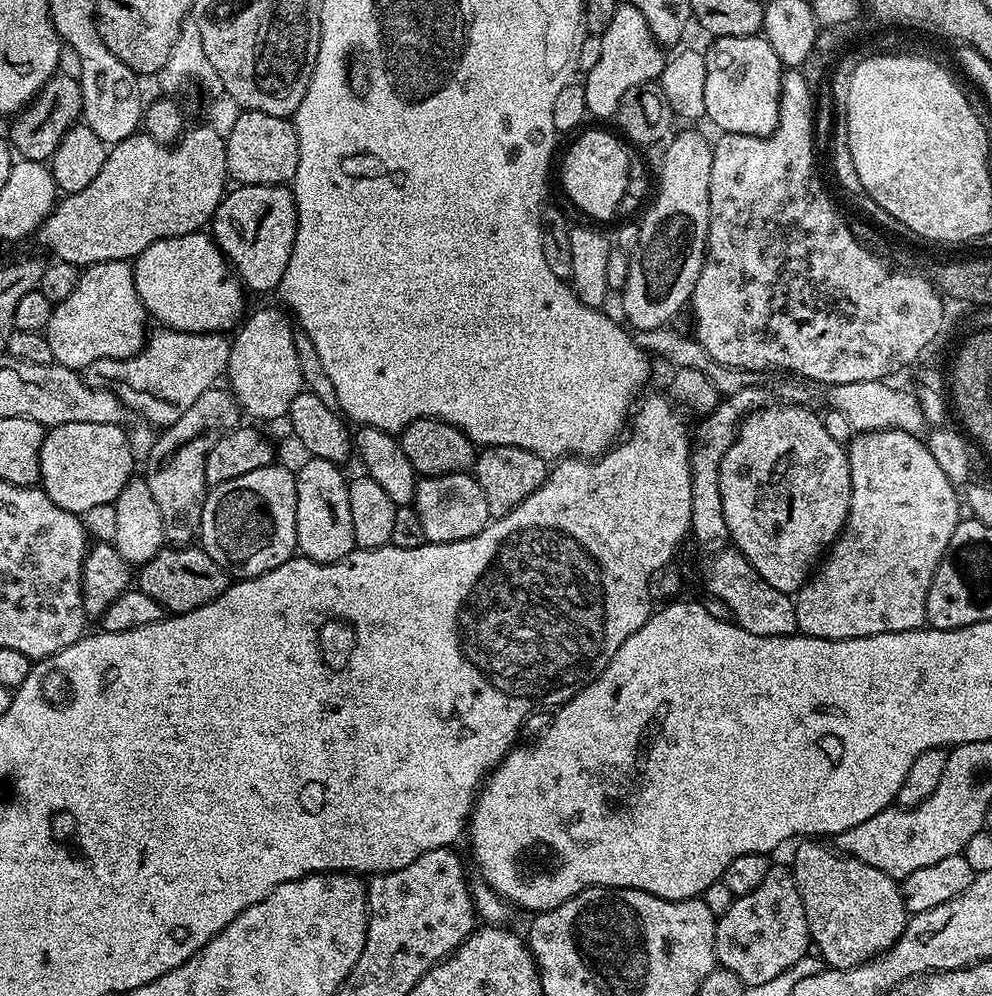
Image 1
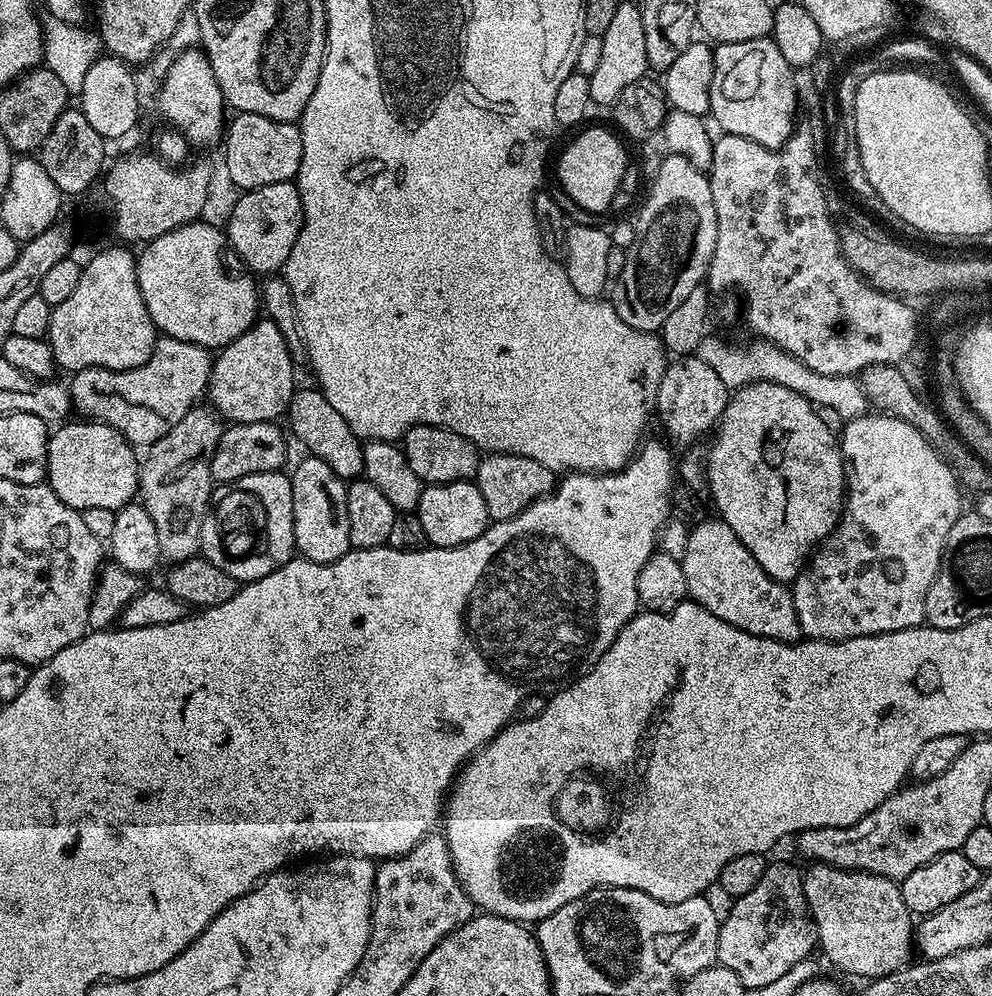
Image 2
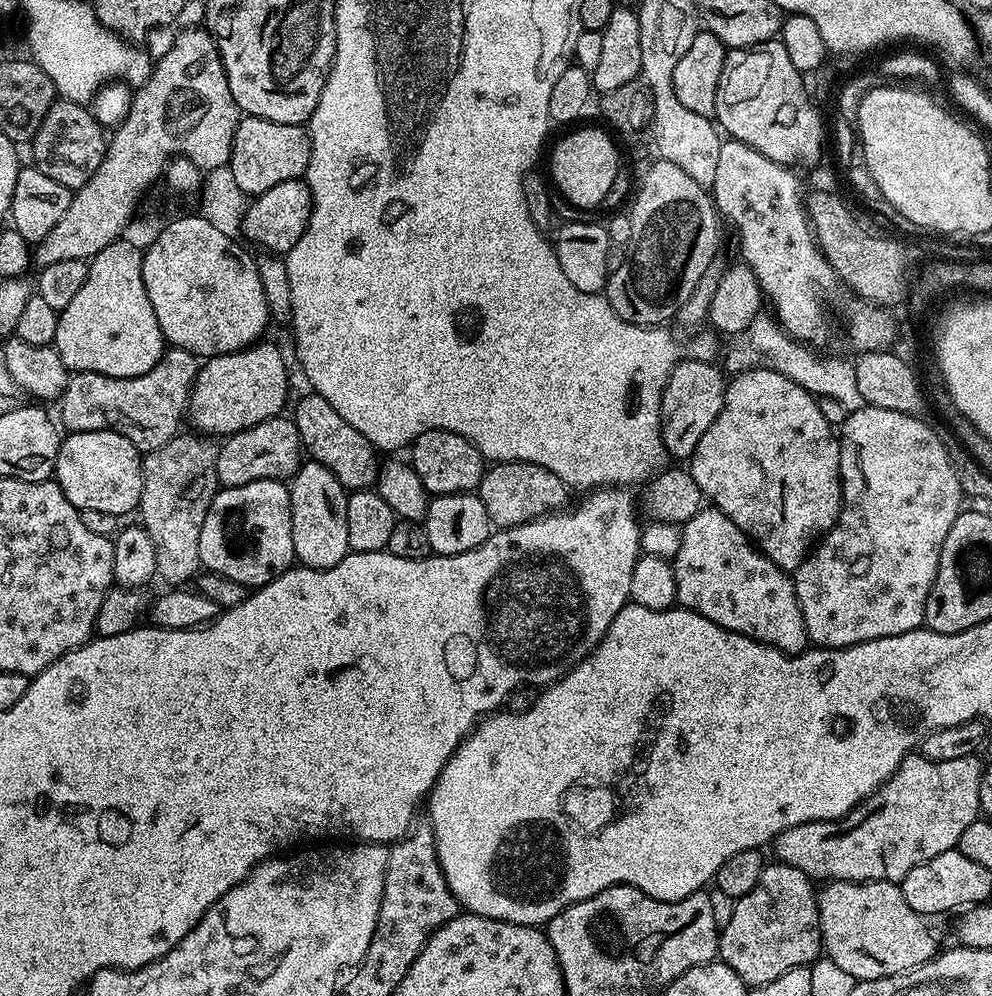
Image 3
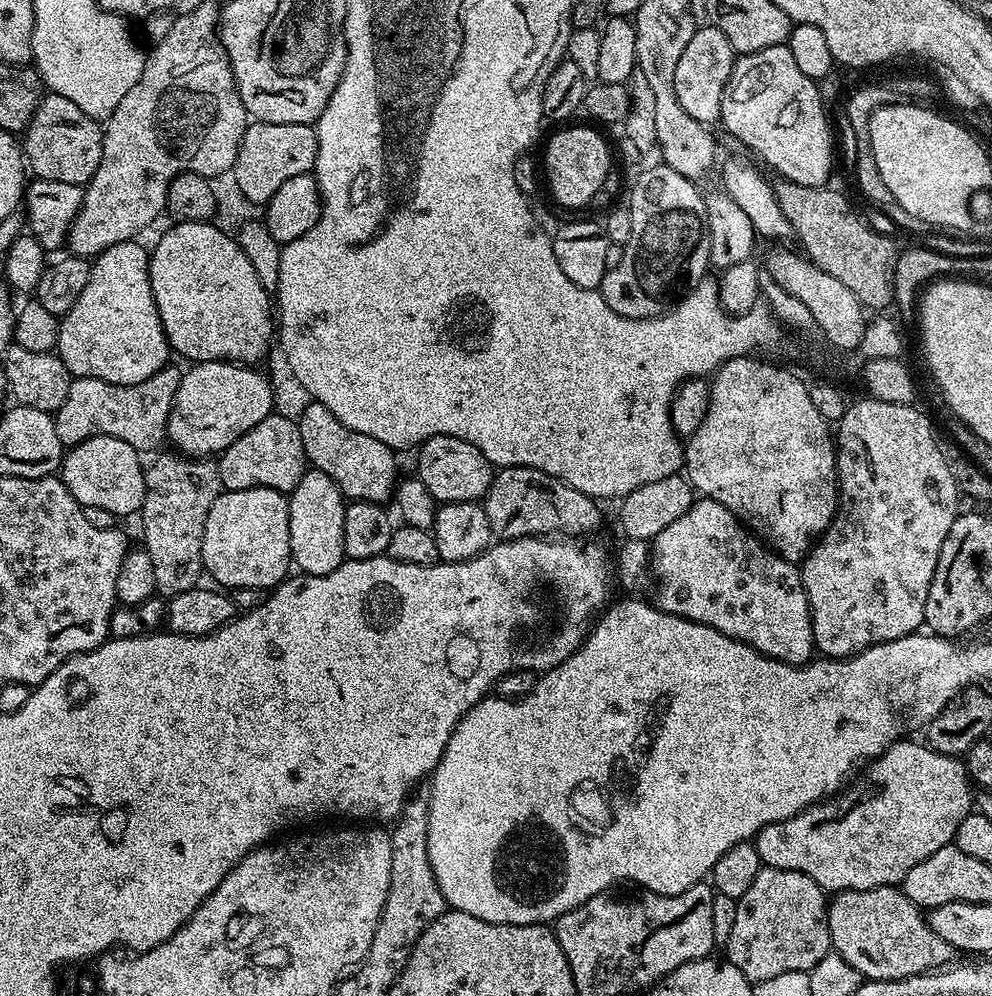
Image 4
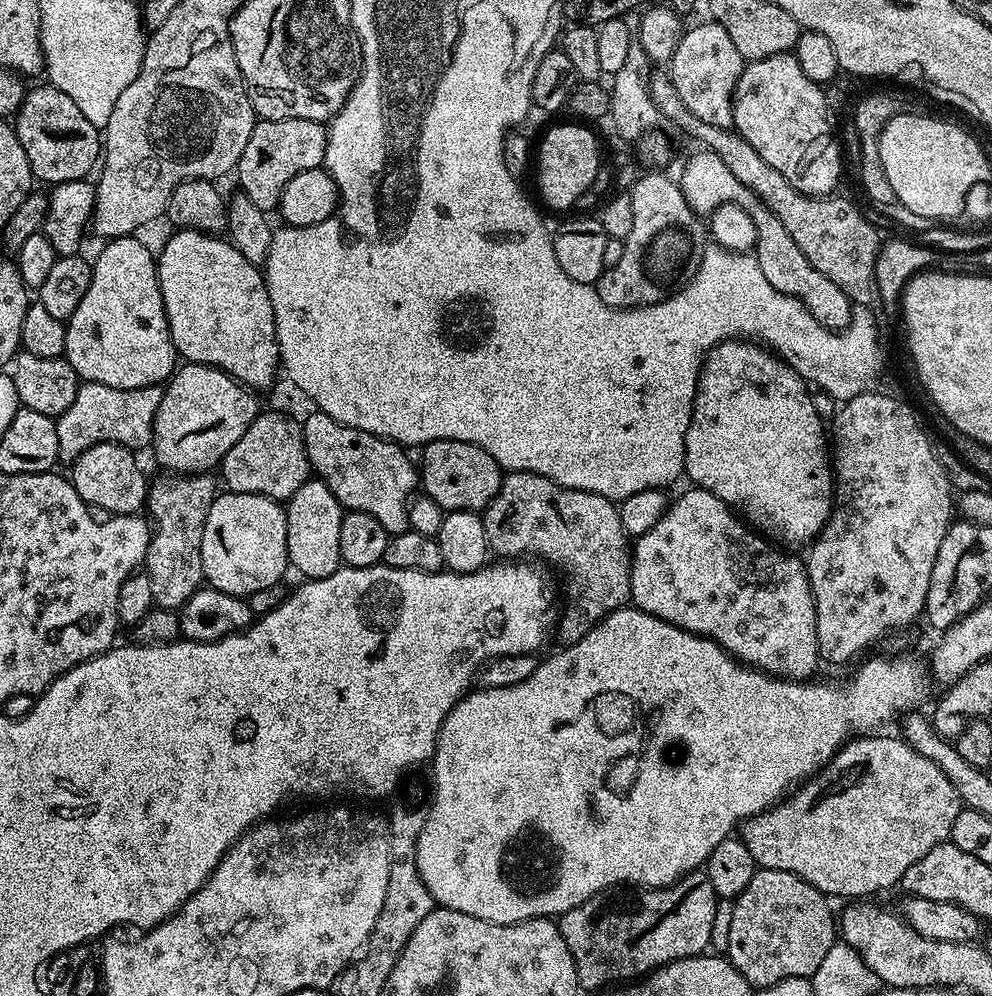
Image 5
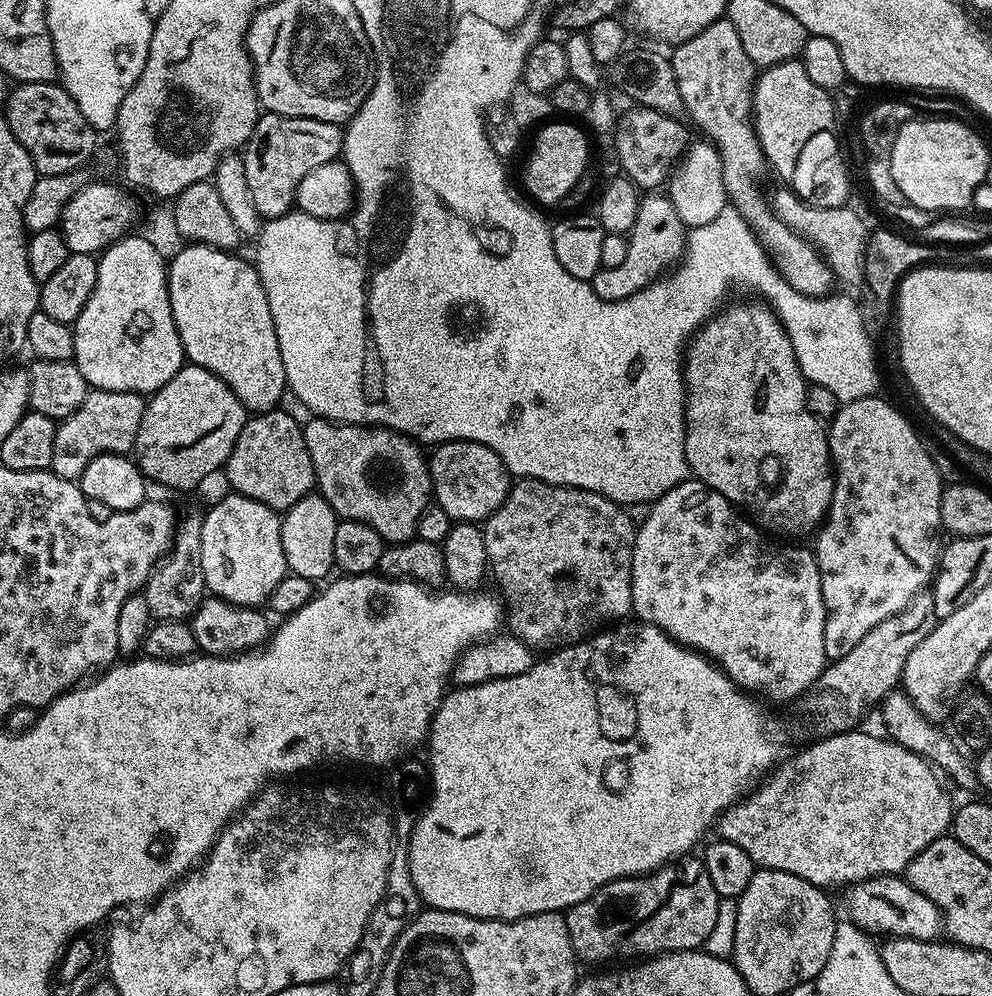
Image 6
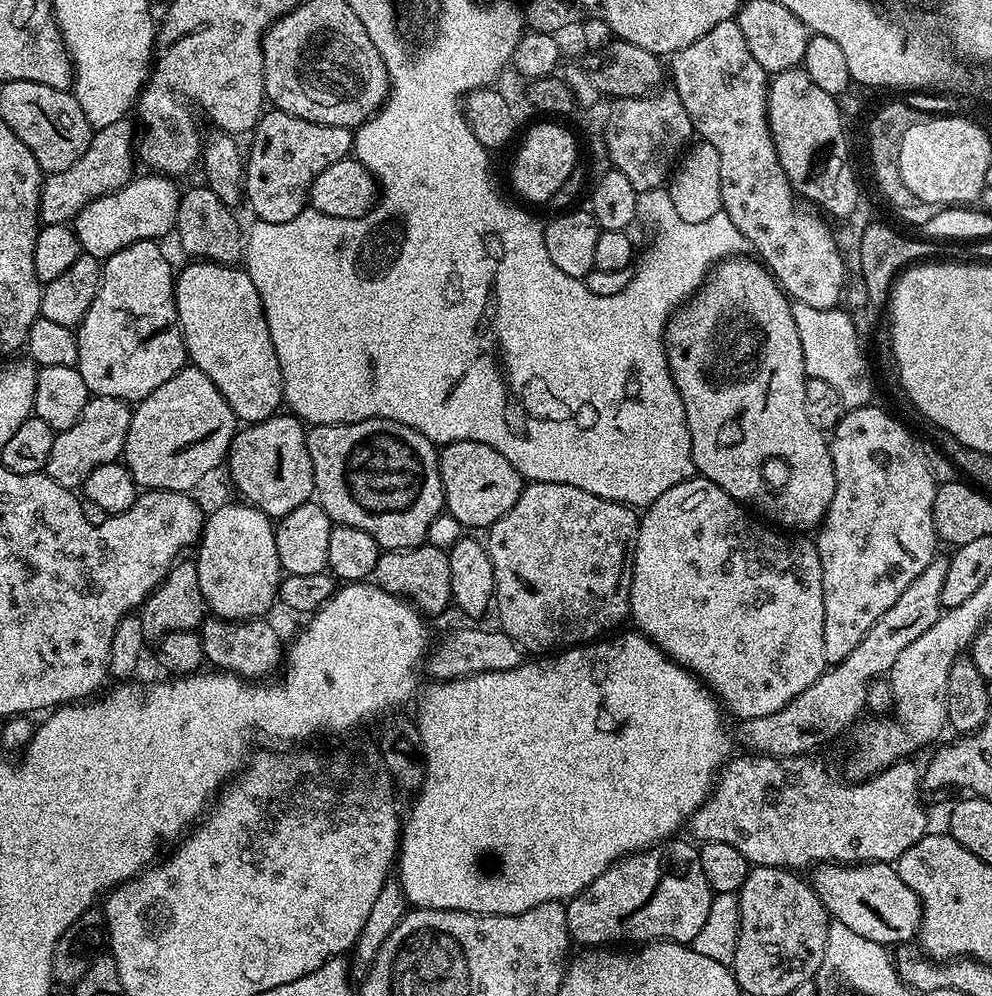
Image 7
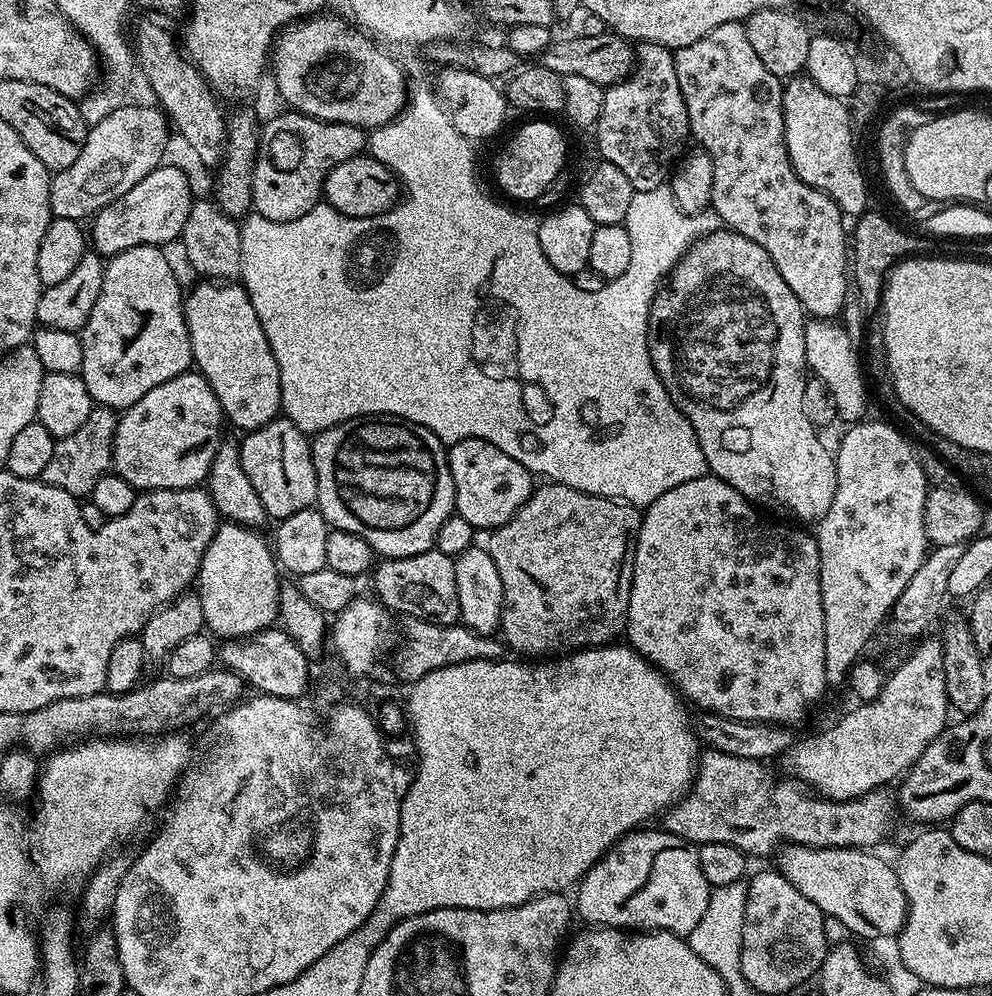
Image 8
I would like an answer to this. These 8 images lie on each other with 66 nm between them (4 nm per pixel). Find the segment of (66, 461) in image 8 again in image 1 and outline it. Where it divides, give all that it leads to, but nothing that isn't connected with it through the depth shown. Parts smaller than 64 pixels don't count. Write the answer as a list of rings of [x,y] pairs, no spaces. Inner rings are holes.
[[[163,326],[157,329],[145,339],[136,356],[125,360],[98,358],[82,369],[82,375],[91,388],[113,392],[129,413],[137,412],[146,423],[157,424],[157,429],[163,430],[178,422],[202,390],[213,388],[219,381],[216,379],[227,373],[232,342],[219,332],[183,332]]]

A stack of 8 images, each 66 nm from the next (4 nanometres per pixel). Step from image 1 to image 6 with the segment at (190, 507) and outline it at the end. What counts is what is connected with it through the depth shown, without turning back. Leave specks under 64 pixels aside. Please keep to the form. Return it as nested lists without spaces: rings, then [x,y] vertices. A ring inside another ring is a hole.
[[[197,516],[179,517],[176,525],[176,536],[172,547],[153,568],[147,584],[142,589],[146,606],[150,606],[150,617],[157,620],[188,620],[196,608],[204,601],[206,589],[202,574],[202,526],[203,519]]]

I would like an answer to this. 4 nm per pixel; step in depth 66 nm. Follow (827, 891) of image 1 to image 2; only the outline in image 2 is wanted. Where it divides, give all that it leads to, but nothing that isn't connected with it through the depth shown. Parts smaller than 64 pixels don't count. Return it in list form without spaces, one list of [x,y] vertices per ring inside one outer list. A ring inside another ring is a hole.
[[[812,862],[807,867],[804,893],[816,923],[818,948],[834,967],[852,976],[875,978],[898,972],[913,959],[914,917],[902,902],[897,881],[829,864]]]

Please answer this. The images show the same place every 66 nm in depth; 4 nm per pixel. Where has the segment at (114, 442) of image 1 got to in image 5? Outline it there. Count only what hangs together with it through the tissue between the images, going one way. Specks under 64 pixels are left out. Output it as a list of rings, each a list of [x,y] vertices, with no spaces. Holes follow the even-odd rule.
[[[99,444],[90,446],[86,454],[71,461],[70,479],[74,490],[78,490],[85,504],[102,506],[110,510],[113,516],[131,516],[145,507],[148,499],[149,481],[144,481],[144,472],[136,461],[137,453],[120,444]]]

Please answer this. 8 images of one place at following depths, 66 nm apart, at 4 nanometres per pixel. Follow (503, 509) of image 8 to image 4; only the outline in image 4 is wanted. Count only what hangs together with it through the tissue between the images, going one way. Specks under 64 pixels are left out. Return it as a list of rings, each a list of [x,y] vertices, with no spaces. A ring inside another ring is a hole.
[[[435,436],[419,445],[416,454],[415,479],[420,480],[422,486],[426,486],[426,490],[430,490],[432,497],[440,504],[471,500],[480,502],[487,496],[492,485],[494,466],[484,457],[482,450],[478,450],[478,446],[462,438]]]

